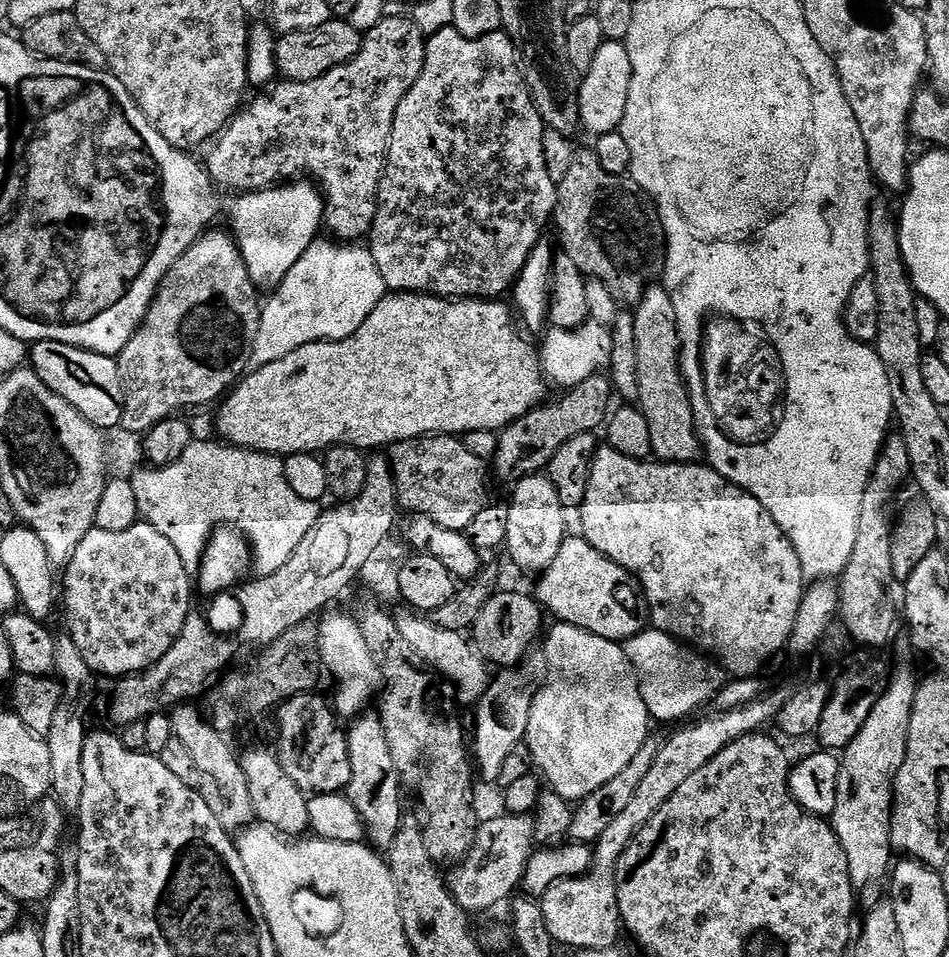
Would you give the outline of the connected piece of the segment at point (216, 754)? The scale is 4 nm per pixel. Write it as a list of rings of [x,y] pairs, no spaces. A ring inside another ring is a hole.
[[[184,702],[171,709],[172,735],[186,742],[190,754],[202,774],[199,792],[206,798],[206,806],[214,810],[214,818],[229,830],[243,830],[256,820],[254,801],[250,798],[250,782],[246,770],[242,770],[242,752],[236,749],[236,736],[215,728],[213,721],[203,716],[192,702]],[[236,828],[236,829],[235,829]]]

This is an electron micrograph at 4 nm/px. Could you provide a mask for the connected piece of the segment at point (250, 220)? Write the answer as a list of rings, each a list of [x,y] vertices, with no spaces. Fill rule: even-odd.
[[[296,178],[241,195],[237,200],[240,201],[232,208],[230,231],[236,237],[246,270],[250,270],[250,278],[257,289],[275,290],[321,235],[324,228],[324,197],[315,183]]]

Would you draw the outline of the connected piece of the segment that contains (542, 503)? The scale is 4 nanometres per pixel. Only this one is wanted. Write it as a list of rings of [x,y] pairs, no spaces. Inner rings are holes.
[[[537,474],[515,481],[512,500],[507,501],[510,523],[506,526],[506,553],[520,568],[539,574],[545,572],[558,554],[566,535],[566,510],[558,498],[558,490],[548,481],[547,475]]]

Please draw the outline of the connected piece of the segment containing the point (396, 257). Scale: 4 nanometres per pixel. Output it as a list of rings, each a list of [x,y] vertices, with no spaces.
[[[443,28],[438,34],[427,37],[424,49],[426,58],[418,82],[410,86],[406,98],[394,114],[394,130],[390,134],[388,160],[384,163],[384,177],[380,193],[376,196],[376,217],[370,233],[370,249],[377,263],[378,271],[385,279],[385,286],[392,292],[422,292],[445,298],[479,298],[494,300],[503,297],[503,292],[513,291],[522,266],[530,258],[534,246],[541,243],[544,227],[549,227],[556,210],[556,185],[548,169],[548,156],[544,153],[544,132],[546,125],[532,91],[524,80],[520,57],[508,33],[501,30],[491,32],[482,38],[466,38],[456,28]]]

